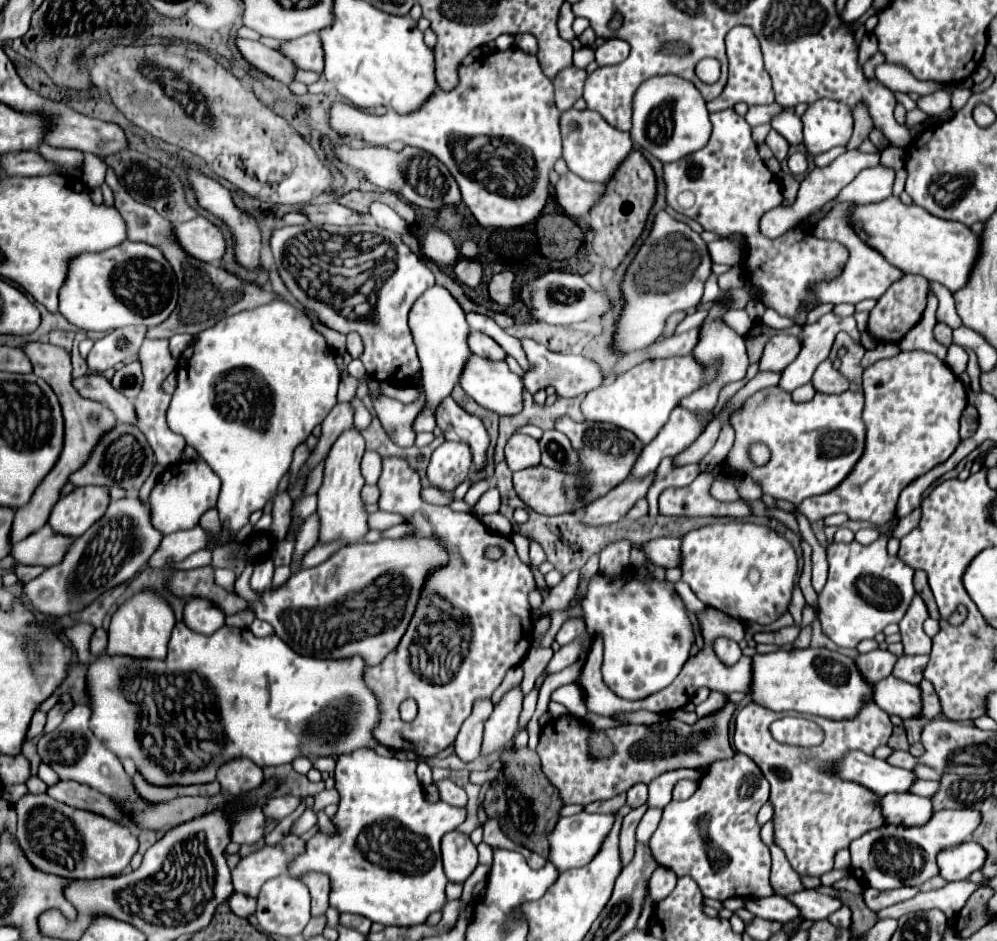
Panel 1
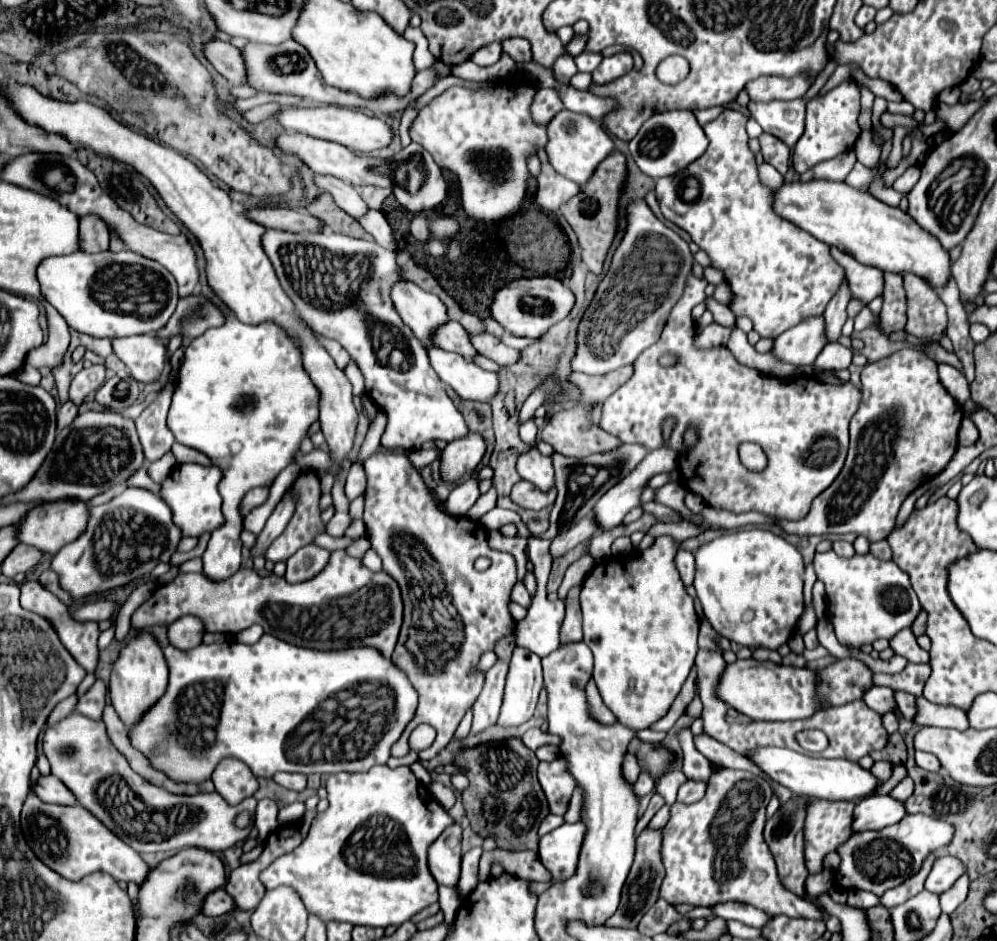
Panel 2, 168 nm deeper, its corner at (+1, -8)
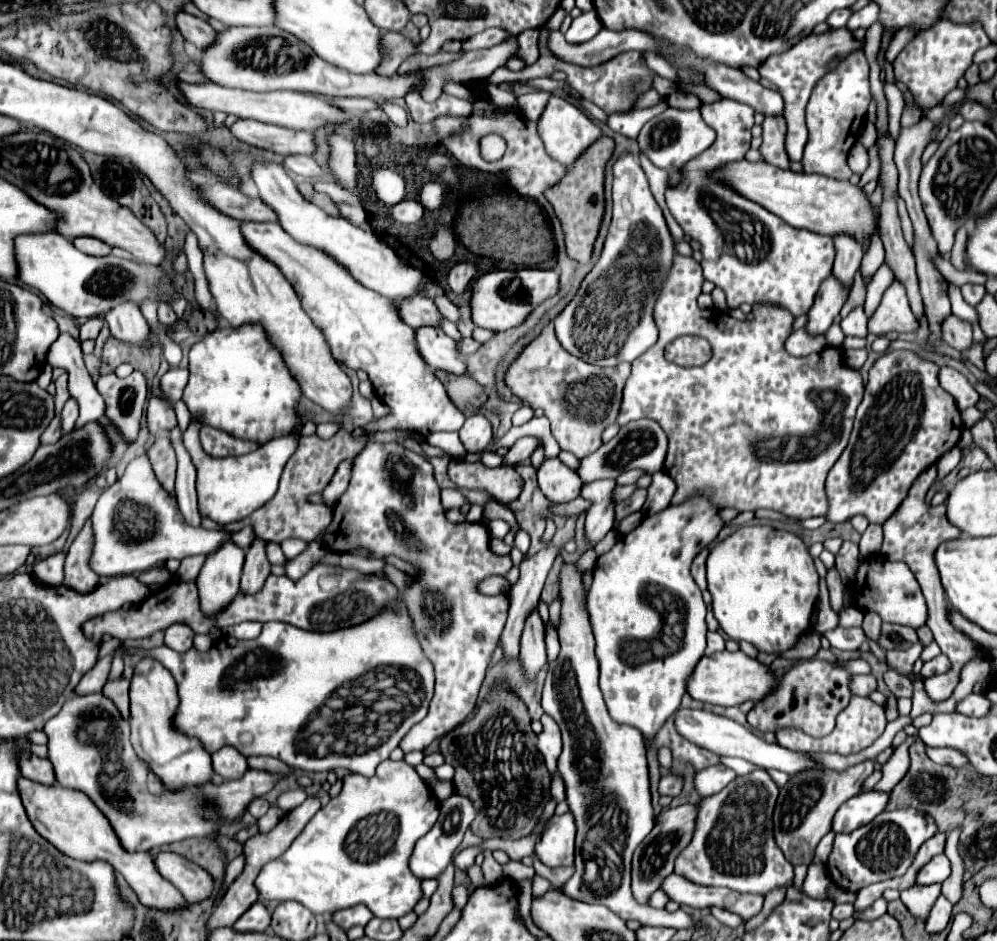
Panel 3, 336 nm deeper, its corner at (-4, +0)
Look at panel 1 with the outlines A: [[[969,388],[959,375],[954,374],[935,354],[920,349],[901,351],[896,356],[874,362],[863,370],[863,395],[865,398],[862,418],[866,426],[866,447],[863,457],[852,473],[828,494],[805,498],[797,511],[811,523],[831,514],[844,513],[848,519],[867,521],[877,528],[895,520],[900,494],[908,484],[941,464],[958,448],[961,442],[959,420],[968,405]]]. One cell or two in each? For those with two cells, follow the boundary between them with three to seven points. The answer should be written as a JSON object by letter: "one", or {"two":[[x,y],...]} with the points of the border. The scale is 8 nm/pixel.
{"A":"one"}

